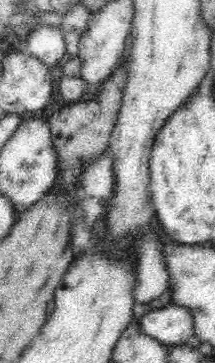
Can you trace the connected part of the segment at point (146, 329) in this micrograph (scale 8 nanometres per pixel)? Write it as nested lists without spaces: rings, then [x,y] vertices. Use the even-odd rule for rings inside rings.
[[[173,303],[158,310],[149,310],[137,320],[141,332],[166,347],[183,347],[194,335],[191,312]]]

